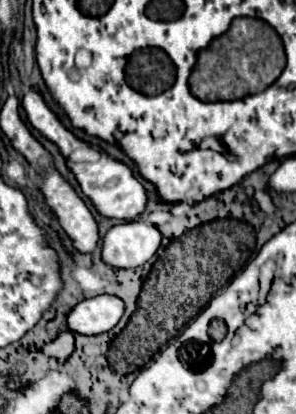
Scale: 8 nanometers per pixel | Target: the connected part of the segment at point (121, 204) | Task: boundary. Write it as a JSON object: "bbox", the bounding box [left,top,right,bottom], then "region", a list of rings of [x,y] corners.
{"bbox":[71,154,147,220],"region":[[[103,154],[97,162],[79,164],[79,168],[71,168],[71,172],[75,180],[79,182],[81,192],[91,200],[91,204],[101,216],[119,218],[119,220],[135,220],[145,210],[145,202],[147,202],[145,188],[137,182],[131,168],[111,160],[107,154]]]}

